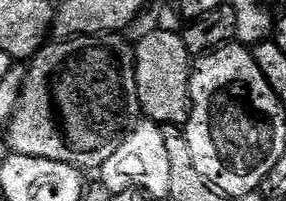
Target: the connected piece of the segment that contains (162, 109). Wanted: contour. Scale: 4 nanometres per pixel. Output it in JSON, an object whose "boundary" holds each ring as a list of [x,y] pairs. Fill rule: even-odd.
{"boundary":[[[152,30],[141,37],[134,48],[134,74],[138,87],[141,111],[159,126],[185,125],[190,117],[190,74],[192,57],[181,35],[175,32]]]}

